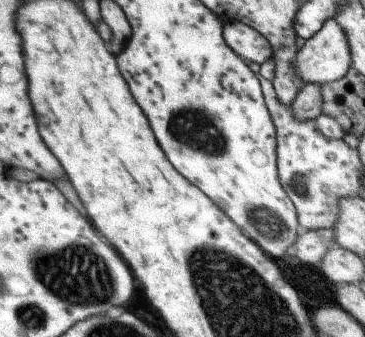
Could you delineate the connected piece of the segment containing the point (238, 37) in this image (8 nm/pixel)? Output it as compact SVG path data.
M226 19L223 23L223 37L239 57L244 57L244 60L255 66L264 63L270 57L271 42L243 22Z

